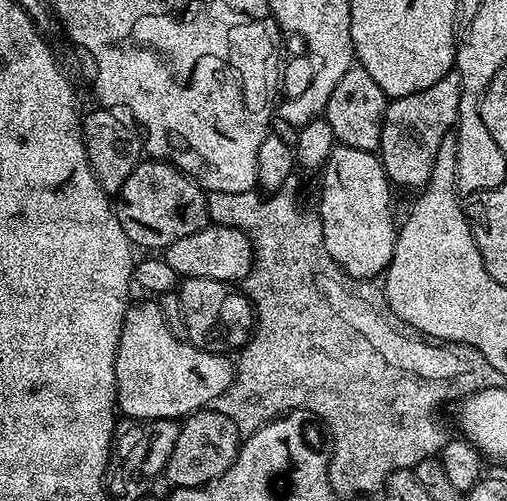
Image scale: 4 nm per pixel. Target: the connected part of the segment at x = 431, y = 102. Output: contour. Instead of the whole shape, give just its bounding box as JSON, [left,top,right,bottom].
[379,72,461,188]

